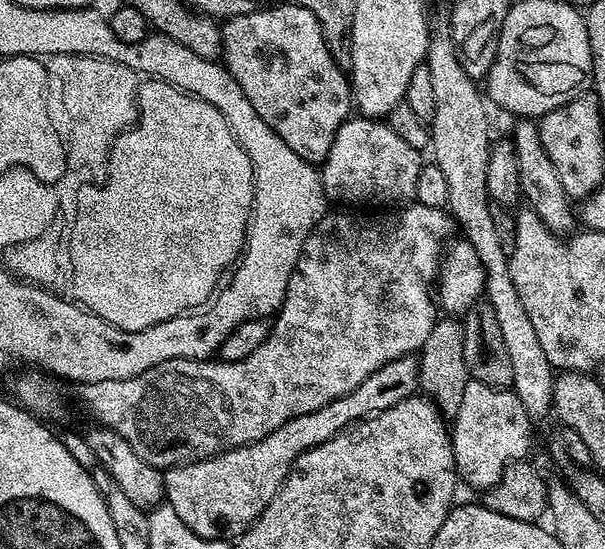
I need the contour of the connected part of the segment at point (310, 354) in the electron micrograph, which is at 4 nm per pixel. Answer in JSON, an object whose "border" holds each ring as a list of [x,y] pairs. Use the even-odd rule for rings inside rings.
{"border":[[[412,201],[399,209],[388,209],[384,216],[380,215],[351,215],[348,211],[336,211],[325,213],[318,221],[318,225],[306,237],[302,245],[302,253],[294,265],[294,273],[286,285],[286,297],[282,301],[279,311],[271,320],[272,328],[262,341],[262,346],[250,357],[243,361],[226,363],[223,361],[201,361],[198,359],[171,359],[162,361],[162,365],[154,365],[154,369],[146,369],[146,373],[138,373],[138,377],[130,377],[122,381],[98,381],[97,383],[81,383],[80,403],[93,415],[95,422],[102,427],[108,427],[118,437],[130,441],[134,453],[142,457],[142,461],[150,461],[150,465],[161,469],[170,467],[181,467],[187,463],[193,463],[199,459],[209,459],[215,455],[221,455],[229,451],[231,447],[245,447],[251,443],[262,441],[278,425],[286,425],[294,417],[302,417],[302,413],[314,413],[314,409],[322,409],[322,405],[330,405],[338,397],[358,389],[370,373],[382,369],[390,361],[394,361],[403,355],[411,355],[419,352],[420,346],[426,341],[430,329],[435,325],[438,318],[438,303],[434,298],[434,284],[437,282],[440,273],[440,260],[442,258],[442,242],[448,241],[454,235],[454,220],[445,208],[430,209],[426,205]]]}

